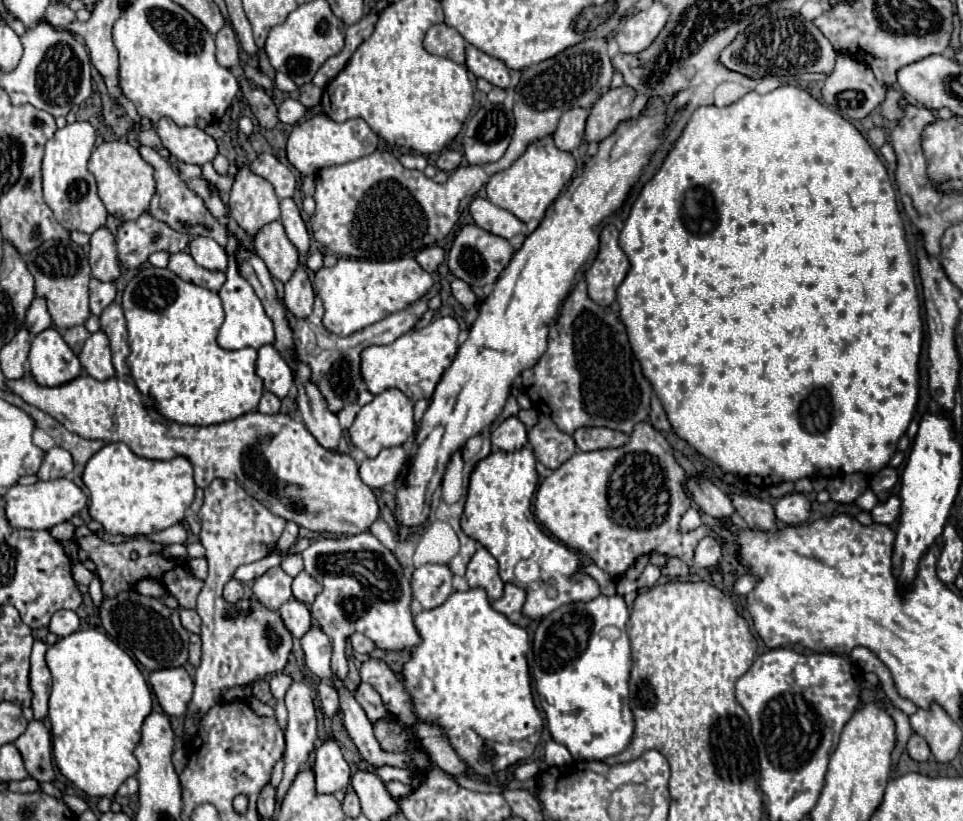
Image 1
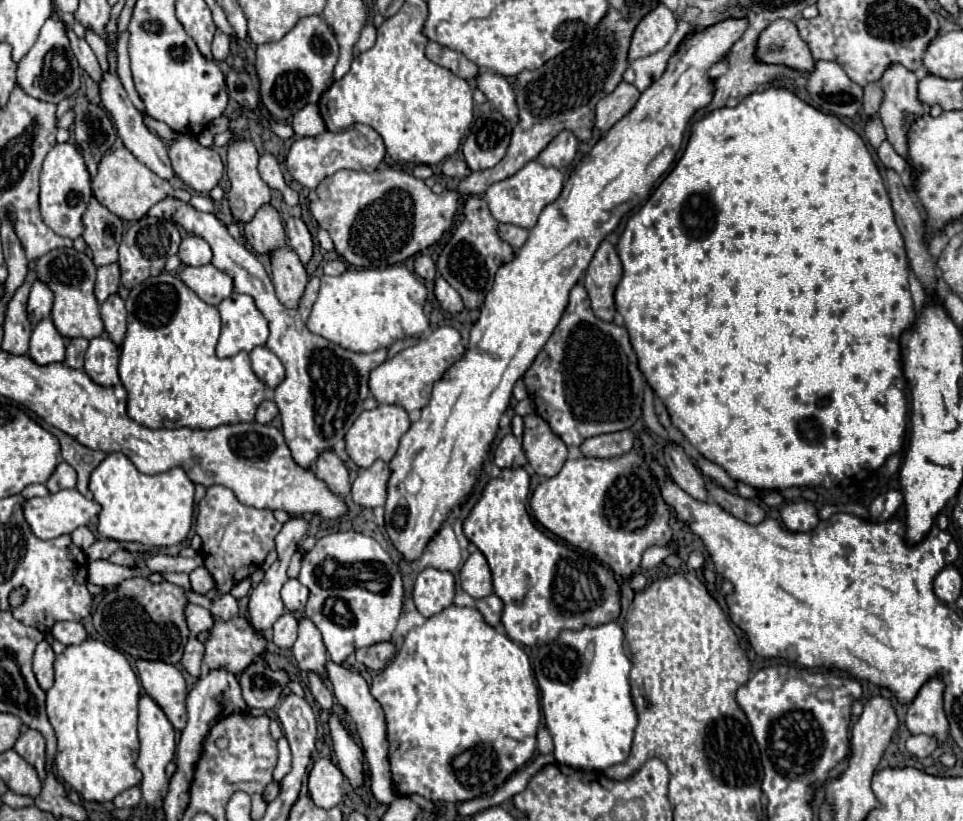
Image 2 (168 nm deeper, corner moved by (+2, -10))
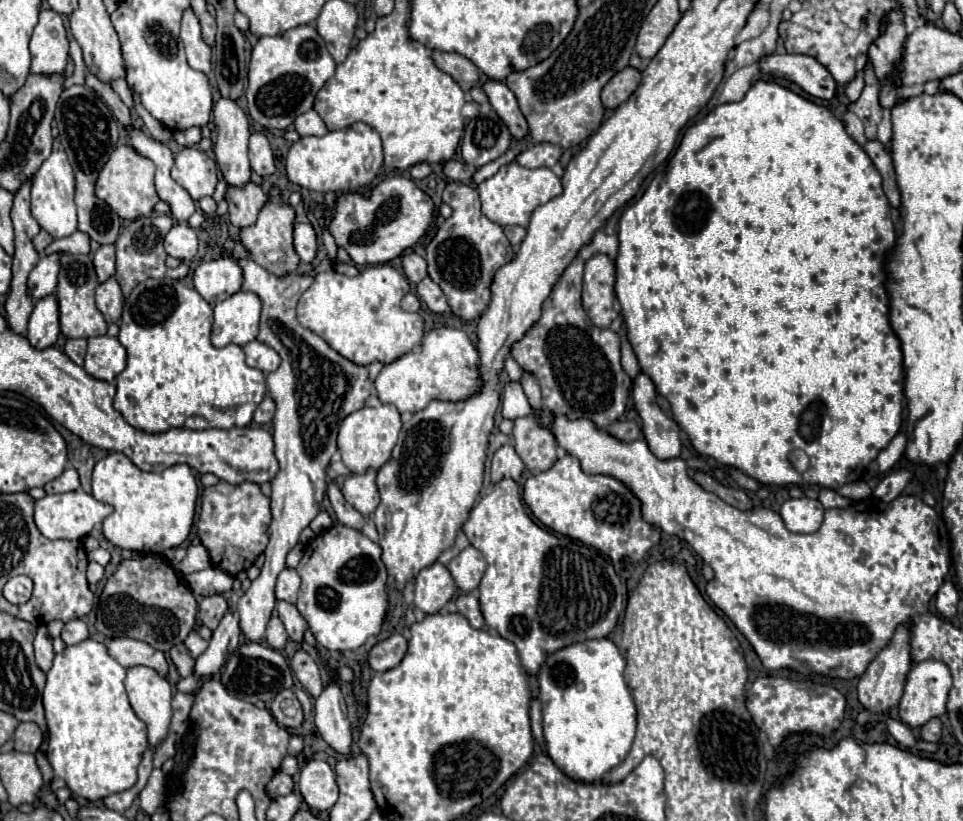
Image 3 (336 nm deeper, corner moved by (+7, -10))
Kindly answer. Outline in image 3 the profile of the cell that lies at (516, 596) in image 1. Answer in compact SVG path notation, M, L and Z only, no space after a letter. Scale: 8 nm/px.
M462 594L462 596L456 598L456 604L458 604L460 614L464 614L464 616L468 618L468 622L472 622L472 626L484 628L484 616L482 616L480 602L478 602L476 596L472 596L472 594Z

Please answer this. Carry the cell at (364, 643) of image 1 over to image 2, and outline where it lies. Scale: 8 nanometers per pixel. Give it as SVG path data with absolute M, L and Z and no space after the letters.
M377 642L367 648L357 650L357 662L365 664L369 670L383 670L395 658L395 644L393 642Z

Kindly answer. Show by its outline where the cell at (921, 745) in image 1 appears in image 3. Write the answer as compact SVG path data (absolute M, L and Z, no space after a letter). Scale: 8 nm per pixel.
M932 718L920 728L920 738L926 742L938 742L940 734L942 734L942 722L938 718Z

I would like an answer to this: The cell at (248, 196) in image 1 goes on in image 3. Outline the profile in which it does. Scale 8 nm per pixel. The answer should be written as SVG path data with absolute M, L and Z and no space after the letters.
M220 98L212 110L212 120L216 124L216 142L214 142L214 152L216 152L216 164L226 180L226 184L242 188L252 180L252 170L250 170L250 160L248 160L248 140L250 140L250 128L244 112L236 106L236 102L228 98Z

